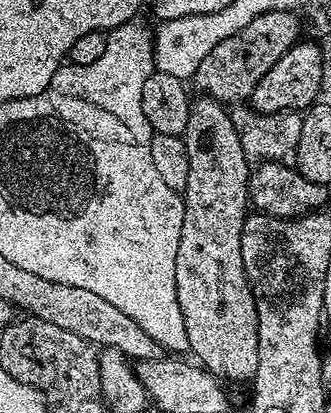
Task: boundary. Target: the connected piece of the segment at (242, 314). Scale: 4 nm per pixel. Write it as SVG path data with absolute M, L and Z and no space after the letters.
M207 95L192 98L189 125L183 131L182 138L188 150L188 180L181 192L183 224L181 241L177 245L175 280L177 301L185 321L187 346L190 354L195 354L194 358L221 381L231 384L243 383L247 379L248 382L254 380L257 373L257 309L245 265L241 261L241 233L243 220L249 214L247 185L251 181L252 168L233 129L230 110Z

